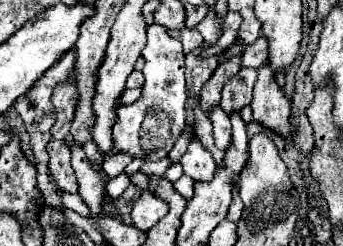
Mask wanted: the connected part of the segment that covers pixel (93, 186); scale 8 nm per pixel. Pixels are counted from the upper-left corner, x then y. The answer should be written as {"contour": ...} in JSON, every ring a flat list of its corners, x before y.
{"contour":[[67,135,65,143,71,147,73,169,75,169,75,175,79,179,79,195,89,205,93,215,97,215,97,217,105,215,103,209,99,209,99,197,103,197,103,193,105,193,105,183,107,181,97,171,91,171,87,155,83,153,81,147,75,145,75,141,71,141,71,135]]}

